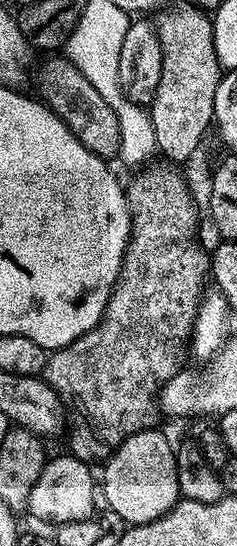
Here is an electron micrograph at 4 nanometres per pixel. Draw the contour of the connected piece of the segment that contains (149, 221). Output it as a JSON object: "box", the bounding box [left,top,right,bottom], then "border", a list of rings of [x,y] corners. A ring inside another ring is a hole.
{"box":[42,166,210,449],"border":[[[171,166],[168,167],[152,167],[149,171],[141,170],[136,180],[126,187],[128,197],[128,211],[132,215],[132,231],[128,234],[128,247],[124,251],[124,260],[120,266],[120,276],[116,279],[116,283],[112,287],[112,292],[108,298],[108,304],[104,310],[104,315],[98,321],[98,325],[94,329],[90,329],[82,337],[78,337],[70,345],[59,347],[57,351],[51,352],[48,356],[48,363],[44,366],[42,378],[44,382],[51,385],[56,390],[61,400],[67,401],[76,411],[84,411],[84,427],[88,430],[88,435],[96,443],[101,443],[104,447],[115,449],[130,438],[132,434],[139,431],[150,430],[156,422],[156,411],[158,412],[157,395],[179,371],[185,366],[184,363],[190,356],[190,344],[192,341],[192,327],[196,324],[196,314],[200,308],[200,301],[204,297],[206,284],[210,279],[210,255],[200,244],[200,239],[196,236],[196,226],[200,223],[200,215],[196,212],[196,203],[192,200],[192,191],[188,188],[188,183],[179,175]]]}

